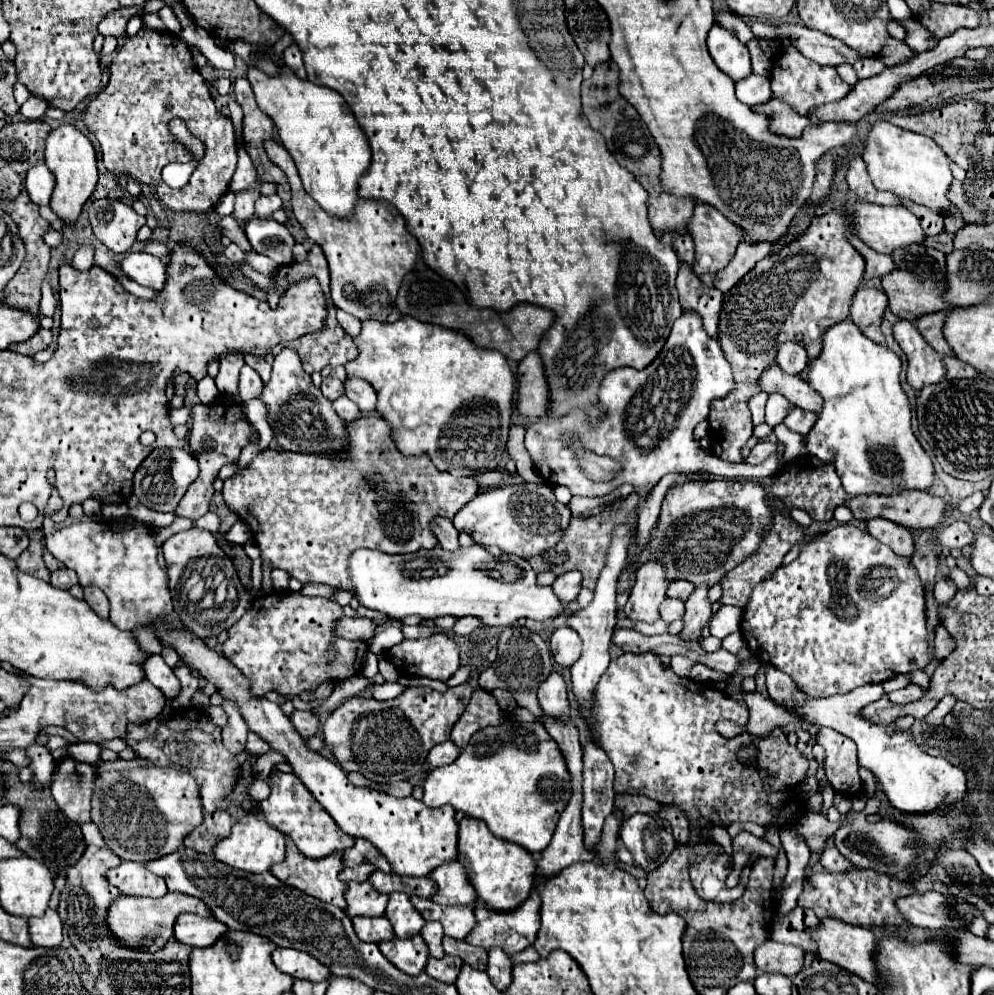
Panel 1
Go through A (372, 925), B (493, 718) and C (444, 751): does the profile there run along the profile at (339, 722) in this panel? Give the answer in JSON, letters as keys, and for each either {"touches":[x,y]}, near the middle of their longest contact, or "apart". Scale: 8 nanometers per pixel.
{"A":"apart","B":{"touches":[460,715]},"C":{"touches":[433,746]}}

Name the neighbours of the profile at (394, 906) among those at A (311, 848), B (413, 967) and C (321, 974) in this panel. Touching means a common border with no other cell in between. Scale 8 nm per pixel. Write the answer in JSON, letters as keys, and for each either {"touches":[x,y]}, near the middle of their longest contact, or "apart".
{"A":"apart","B":{"touches":[406,938]},"C":"apart"}

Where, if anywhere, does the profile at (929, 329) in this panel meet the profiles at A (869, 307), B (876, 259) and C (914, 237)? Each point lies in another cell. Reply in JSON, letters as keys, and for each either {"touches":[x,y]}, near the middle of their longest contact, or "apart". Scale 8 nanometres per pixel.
{"A":"apart","B":"apart","C":"apart"}

